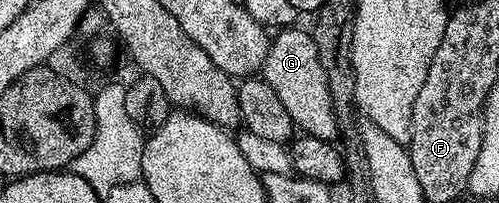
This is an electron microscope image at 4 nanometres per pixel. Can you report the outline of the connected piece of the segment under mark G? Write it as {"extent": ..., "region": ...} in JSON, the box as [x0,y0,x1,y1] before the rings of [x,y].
{"extent":[261,25,341,140],"region":[[[299,25],[282,28],[279,36],[271,39],[267,56],[263,62],[261,78],[273,85],[273,93],[281,100],[281,105],[293,117],[296,128],[302,134],[312,135],[318,139],[334,140],[341,127],[341,120],[333,113],[333,101],[329,97],[329,81],[317,53],[310,30],[302,31]]]}

